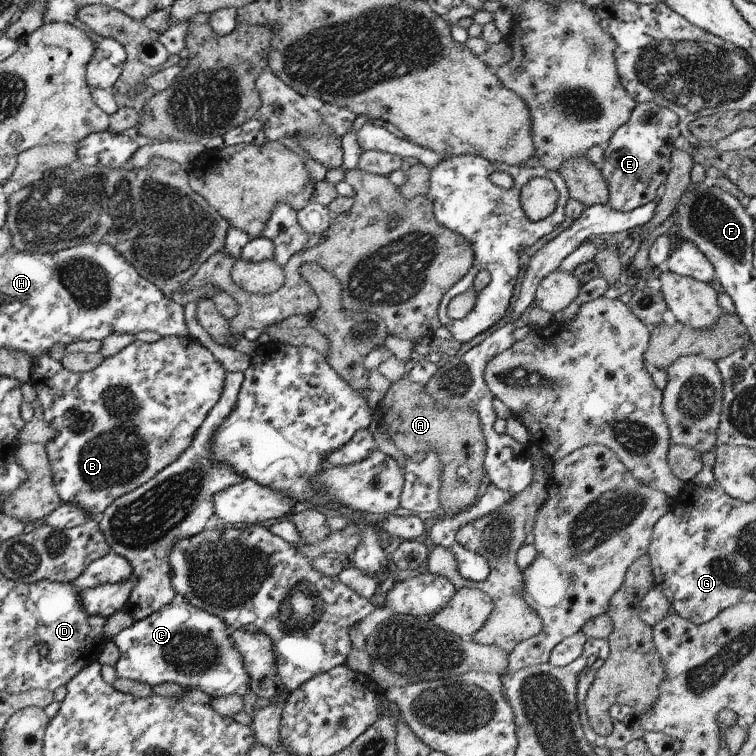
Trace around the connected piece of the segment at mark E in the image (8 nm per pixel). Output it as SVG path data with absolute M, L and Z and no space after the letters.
M653 102L636 103L632 114L606 143L602 169L599 170L608 186L608 206L616 212L632 212L656 198L656 190L666 183L671 170L671 154L676 152L673 142L681 135L680 118L669 108L656 106Z

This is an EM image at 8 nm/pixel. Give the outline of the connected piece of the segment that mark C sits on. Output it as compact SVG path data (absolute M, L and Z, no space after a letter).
M189 602L167 604L154 615L140 619L130 628L115 634L112 641L120 648L120 658L115 664L118 677L146 683L151 687L164 682L174 682L181 688L198 688L212 697L226 694L242 696L251 688L250 673L244 664L243 653L235 647L230 628L219 616L214 616Z

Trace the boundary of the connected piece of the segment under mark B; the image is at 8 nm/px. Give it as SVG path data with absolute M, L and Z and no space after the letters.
M165 336L153 343L134 341L130 346L126 346L122 352L105 358L96 368L83 373L68 370L61 361L55 360L49 355L34 360L29 383L34 386L37 399L42 404L46 424L55 430L55 435L48 441L46 447L51 459L51 471L54 473L55 487L59 491L60 500L64 504L74 504L74 506L82 508L84 512L88 512L89 519L98 522L103 512L114 500L129 492L134 492L136 488L140 488L148 480L154 479L160 471L178 460L192 446L199 428L203 426L207 416L214 410L215 404L222 398L223 387L226 386L226 376L227 371L216 360L214 354L192 336L190 338Z

